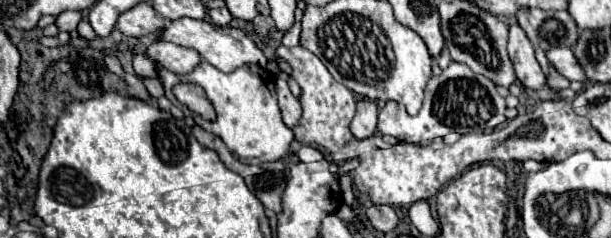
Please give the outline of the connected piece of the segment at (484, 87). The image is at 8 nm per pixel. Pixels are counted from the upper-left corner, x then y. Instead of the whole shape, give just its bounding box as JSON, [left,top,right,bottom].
[377,63,505,145]

